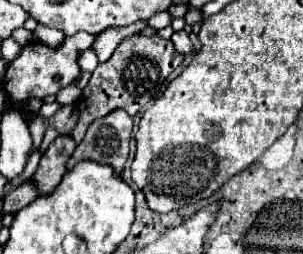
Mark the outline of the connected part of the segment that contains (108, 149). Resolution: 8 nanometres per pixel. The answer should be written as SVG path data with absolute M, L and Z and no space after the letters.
M115 110L113 114L99 118L89 126L85 138L77 144L67 162L67 170L73 170L73 166L81 160L93 160L99 164L109 164L113 174L119 176L129 156L131 130L133 118L125 110Z

